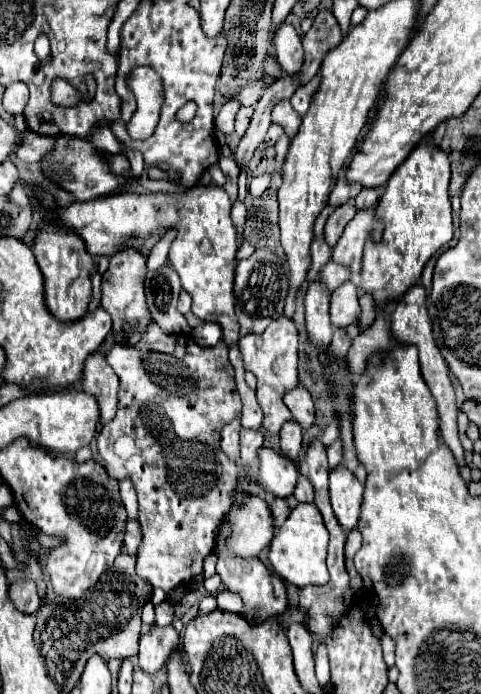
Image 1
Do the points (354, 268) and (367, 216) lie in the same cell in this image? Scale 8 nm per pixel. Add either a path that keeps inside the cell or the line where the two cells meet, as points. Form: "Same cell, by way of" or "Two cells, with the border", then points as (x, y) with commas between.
Same cell, by way of (356, 256), (349, 241)

